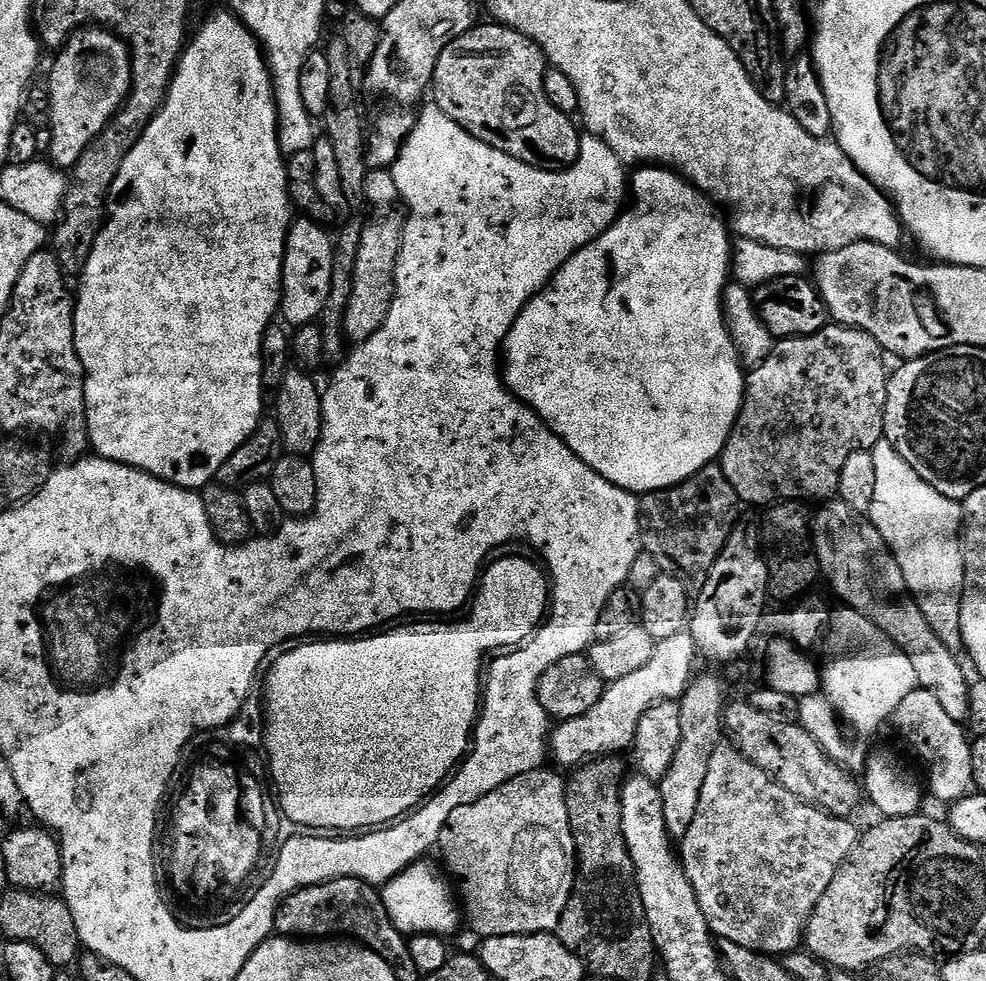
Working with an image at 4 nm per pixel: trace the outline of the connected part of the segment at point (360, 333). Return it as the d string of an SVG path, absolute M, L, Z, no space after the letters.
M374 168L366 174L365 198L370 211L367 213L367 220L362 230L362 240L356 248L358 262L354 262L354 286L350 290L350 302L344 315L344 335L352 342L369 340L386 322L392 300L396 296L396 263L400 257L400 247L406 223L404 202L400 199L400 191L397 184L394 183L389 169Z

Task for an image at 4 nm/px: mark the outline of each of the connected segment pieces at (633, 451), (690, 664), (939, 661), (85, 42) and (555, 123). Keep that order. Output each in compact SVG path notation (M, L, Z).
M640 166L633 172L636 173L631 173L630 176L630 196L631 199L636 199L636 205L633 206L632 212L628 212L629 210L621 211L620 217L617 218L615 224L613 224L611 228L607 228L598 239L594 242L590 242L582 250L575 252L575 254L572 255L571 258L569 258L569 260L554 274L554 278L551 282L549 282L549 284L547 284L547 286L545 286L543 290L521 310L518 314L518 318L514 322L514 326L510 330L510 334L504 340L504 347L502 349L502 375L504 383L508 385L509 390L512 391L513 394L515 394L528 408L533 408L535 412L540 415L541 420L544 421L544 425L546 425L558 439L562 442L566 442L566 446L570 446L570 450L574 450L574 454L578 454L578 458L582 458L582 462L586 462L586 466L590 466L595 472L602 474L602 478L606 478L611 484L618 486L622 490L626 490L633 494L643 494L646 492L657 492L663 488L681 484L686 478L698 474L698 470L702 470L707 464L714 464L719 461L720 455L724 453L724 447L730 438L732 428L736 424L736 419L740 413L740 407L744 401L746 368L740 359L740 352L736 348L736 343L732 341L728 323L724 320L724 290L730 283L734 240L730 235L729 225L726 223L721 209L713 204L704 193L699 192L699 190L692 184L689 184L679 172L671 168L665 168L663 166Z
M687 631L682 634L674 634L674 638L659 641L650 662L646 662L646 666L634 670L634 674L629 674L626 678L611 681L605 687L602 698L598 698L598 703L592 709L586 710L586 714L582 714L582 718L561 720L551 729L551 759L553 761L556 759L558 763L565 764L568 770L572 770L589 760L609 754L623 753L623 748L631 749L636 743L636 724L642 718L642 714L646 714L646 710L650 710L650 706L654 706L661 700L679 701L680 697L684 695L684 691L694 679L692 671L696 668L696 656L698 657L696 643Z
M828 502L824 508L814 516L814 547L816 550L816 560L820 564L823 579L828 579L828 584L844 599L843 603L852 608L858 614L862 614L878 630L882 630L888 635L893 644L910 658L914 665L914 672L918 674L920 687L925 688L934 698L938 698L939 704L946 709L946 714L950 718L964 722L968 720L970 710L970 679L964 673L964 668L959 664L957 653L950 651L946 642L938 638L938 634L930 626L930 622L922 614L920 602L917 597L912 595L908 588L906 578L902 574L902 566L898 566L895 554L888 548L888 544L878 534L878 530L872 525L863 512L855 512L850 506L839 502Z
M85 26L75 32L55 56L48 76L53 138L46 156L55 167L71 170L128 101L132 92L132 53L115 32L103 26Z
M495 22L487 23L477 23L475 28L471 28L469 32L462 34L454 42L450 42L450 46L446 46L446 50L442 50L442 54L438 58L438 66L434 70L430 89L431 99L450 119L458 122L458 126L462 126L462 130L466 130L474 138L486 142L486 146L494 146L494 150L502 150L502 154L506 154L510 158L518 158L518 162L526 162L530 166L541 168L547 172L559 172L561 168L568 168L580 156L582 132L578 124L578 129L576 129L576 124L572 121L575 119L569 113L558 110L558 106L554 106L554 102L550 102L550 98L546 96L544 75L548 73L550 65L544 59L544 51L533 40L526 38L521 32L514 31L513 28L505 28L504 25Z

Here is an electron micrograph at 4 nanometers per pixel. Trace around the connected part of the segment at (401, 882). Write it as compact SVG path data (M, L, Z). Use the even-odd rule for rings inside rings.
M428 858L414 861L409 868L402 870L402 874L383 885L386 914L390 914L393 926L409 937L426 935L449 938L455 934L456 927L462 924L462 908L445 873L439 867L436 869L430 861Z

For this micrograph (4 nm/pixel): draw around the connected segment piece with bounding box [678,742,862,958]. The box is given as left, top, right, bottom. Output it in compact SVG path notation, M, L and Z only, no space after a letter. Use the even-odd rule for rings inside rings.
M721 742L718 750L714 750L714 755L710 757L710 771L706 774L706 782L702 785L702 798L698 798L698 810L694 814L694 823L690 825L690 830L682 837L682 843L679 845L678 855L684 865L684 872L690 878L690 886L694 886L694 894L698 898L698 906L702 906L702 914L706 918L708 928L712 931L713 937L720 940L729 940L738 942L738 946L746 946L746 950L761 952L763 956L773 958L783 958L789 952L797 951L801 947L804 939L804 931L808 929L808 919L818 906L818 898L826 894L826 886L834 882L834 874L844 864L848 863L848 857L856 849L856 843L860 841L862 835L861 829L856 829L852 825L851 819L842 816L830 816L820 808L810 806L804 800L800 800L790 790L783 788L778 781L766 770L754 766L750 758L746 758L736 749L735 744L731 742Z

